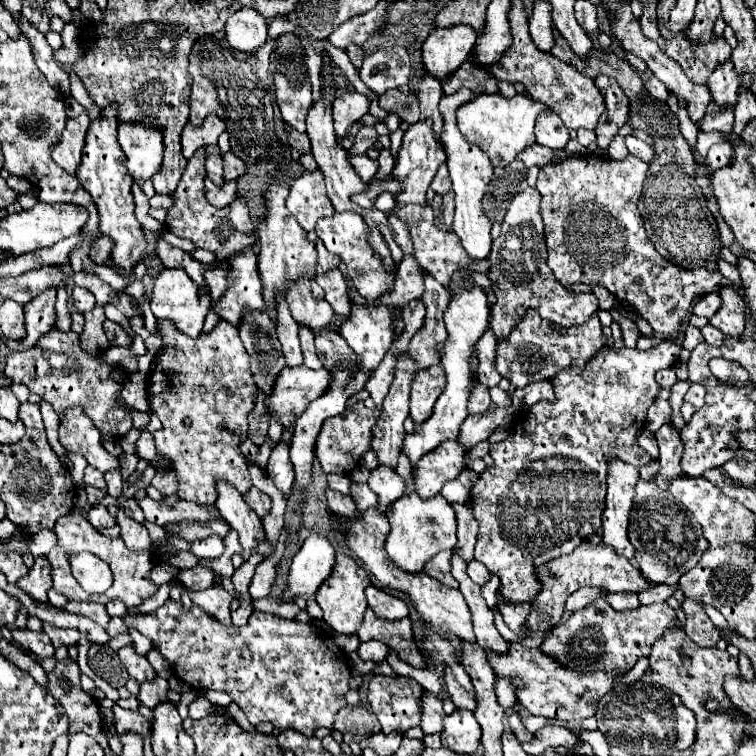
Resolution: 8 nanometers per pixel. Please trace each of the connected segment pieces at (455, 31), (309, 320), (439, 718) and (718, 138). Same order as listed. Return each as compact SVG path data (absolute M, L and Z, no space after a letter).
M465 24L433 28L423 44L423 68L439 80L445 80L469 58L475 38L477 32Z
M297 280L297 284L291 284L287 302L293 318L311 330L325 328L333 318L333 308L325 300L313 298L309 280Z
M423 692L423 716L421 716L421 730L425 734L441 734L443 728L443 702L441 698Z
M699 131L697 135L696 148L702 156L707 156L708 149L714 144L726 142L727 137L720 132L704 133Z

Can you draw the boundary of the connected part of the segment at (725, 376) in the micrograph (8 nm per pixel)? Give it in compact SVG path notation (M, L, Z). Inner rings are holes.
M713 358L709 362L709 368L711 372L723 380L723 382L735 382L735 384L745 384L749 380L749 374L747 370L743 370L739 364L735 362L729 362L729 360L723 360L723 358Z

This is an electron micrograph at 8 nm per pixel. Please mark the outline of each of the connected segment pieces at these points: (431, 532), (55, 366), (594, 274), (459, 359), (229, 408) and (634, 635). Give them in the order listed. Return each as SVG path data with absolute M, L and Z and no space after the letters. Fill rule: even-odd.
M413 492L409 496L403 496L401 500L395 500L387 508L385 516L391 524L391 532L387 536L387 554L405 572L423 572L427 560L431 560L437 552L453 550L453 546L457 544L455 512L453 506L441 494L429 500L421 500L417 492Z
M53 328L49 334L41 336L31 350L9 354L3 372L13 382L25 384L31 392L47 398L59 416L63 416L69 406L83 406L85 414L99 428L103 440L109 436L119 440L133 428L133 408L117 402L121 398L121 382L111 378L113 368L115 366L107 364L101 356L83 352L77 332L59 332Z
M583 154L581 158L571 156L559 164L547 164L539 170L537 190L541 194L541 218L545 224L545 240L547 240L547 264L555 278L563 286L571 286L575 282L581 284L603 284L615 298L627 300L635 310L639 310L641 318L649 322L653 332L661 340L677 340L679 326L685 322L693 300L701 292L713 292L723 284L723 276L719 272L711 274L705 268L685 270L661 256L653 242L649 240L643 224L643 216L637 210L637 202L641 198L643 182L647 176L647 164L635 156L627 156L625 160L611 160L609 156L599 154Z
M463 280L459 284L449 284L453 300L445 312L445 326L447 326L447 340L441 348L443 356L441 356L441 364L445 366L445 374L447 374L447 386L443 390L443 394L439 396L439 400L435 402L433 408L433 416L429 416L429 420L425 420L423 424L415 426L413 434L405 436L405 444L401 448L401 454L405 454L411 462L411 474L415 474L415 464L417 460L435 450L441 442L445 440L455 440L459 436L459 428L465 422L467 414L467 400L469 394L473 390L471 378L469 378L469 358L475 354L475 346L479 342L479 338L483 336L483 332L487 330L487 318L489 318L489 310L487 310L487 298L481 290L481 286L473 284L471 280ZM467 286L473 286L471 290L463 290Z
M159 322L159 332L163 350L149 374L149 410L157 414L161 424L173 424L163 426L153 436L157 452L171 458L173 470L181 474L179 499L213 504L217 500L215 480L229 480L245 494L251 488L251 478L239 442L241 434L247 436L247 414L255 406L257 386L239 330L229 322L219 322L211 334L193 340L171 322ZM185 418L191 420L191 426L183 426Z
M605 596L587 604L585 608L573 612L565 622L561 622L541 644L545 654L551 654L559 664L575 668L581 672L595 670L631 670L641 656L649 656L651 646L663 636L665 628L675 624L675 610L667 604L639 606L635 610L617 612L613 610Z

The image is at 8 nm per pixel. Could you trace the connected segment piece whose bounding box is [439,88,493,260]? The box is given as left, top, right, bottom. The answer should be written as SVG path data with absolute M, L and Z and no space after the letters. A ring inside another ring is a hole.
M459 88L455 94L451 96L443 96L439 102L439 110L443 116L443 132L441 132L441 140L445 144L445 152L447 152L447 166L451 172L451 180L453 180L453 192L455 192L455 220L453 220L453 232L459 236L463 248L467 250L467 254L475 260L487 258L491 252L491 220L485 216L481 200L485 196L485 188L493 176L493 164L489 160L489 156L485 156L485 152L477 146L471 144L463 138L463 134L457 128L457 116L455 110L461 108L461 104L467 104L469 100L473 100L475 96L479 96L479 92L469 92L469 88Z

